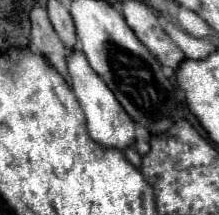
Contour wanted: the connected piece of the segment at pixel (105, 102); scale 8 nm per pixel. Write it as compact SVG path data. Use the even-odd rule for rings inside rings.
M81 51L69 53L69 75L73 81L73 91L87 117L87 129L89 129L91 139L95 143L99 143L101 147L113 147L113 149L131 147L135 143L135 123L131 121L131 117L127 117L125 109L119 105L119 101L115 99L111 89L107 89L103 79L89 67L89 63Z

